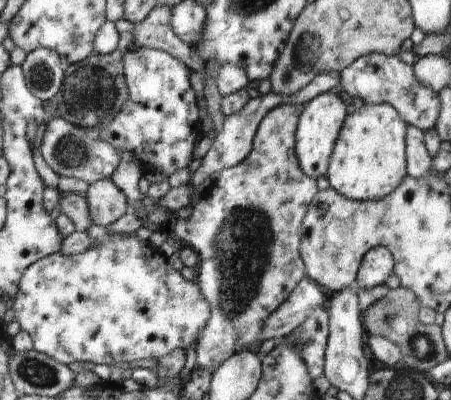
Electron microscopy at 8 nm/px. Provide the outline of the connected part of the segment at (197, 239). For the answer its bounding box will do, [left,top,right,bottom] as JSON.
[175,102,320,370]

